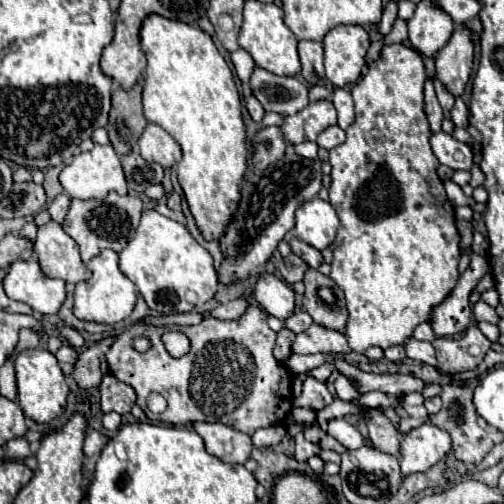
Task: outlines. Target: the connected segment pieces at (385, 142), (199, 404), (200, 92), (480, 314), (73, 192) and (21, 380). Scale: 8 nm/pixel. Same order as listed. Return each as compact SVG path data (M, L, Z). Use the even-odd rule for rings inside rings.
M404 43L384 45L380 59L352 87L356 117L346 129L346 141L328 151L332 165L330 205L340 219L340 229L332 243L334 261L330 277L346 295L348 325L344 335L356 353L364 353L368 347L388 349L402 345L412 337L418 323L430 321L432 309L448 297L460 277L460 235L454 223L454 207L436 175L440 163L428 141L430 125L424 113L424 81L424 61L414 49Z
M248 307L248 311L236 319L236 321L220 321L216 317L208 317L202 319L202 323L194 325L194 327L180 327L180 325L164 325L164 327L156 327L156 325L148 325L148 323L134 323L130 327L126 327L116 341L112 343L112 347L106 353L106 361L108 361L108 369L110 373L132 385L136 395L138 395L138 405L144 409L144 413L152 419L152 421L162 421L162 423L170 423L170 425L190 425L196 421L206 421L206 423L224 423L228 427L234 427L242 433L252 435L258 427L270 427L270 425L280 425L286 421L288 413L292 411L292 373L290 369L276 361L272 355L276 343L276 333L268 327L266 323L266 313L260 307ZM164 331L182 331L184 335L188 335L192 349L188 355L174 359L168 355L164 343L162 343L162 333ZM136 335L146 335L152 341L152 349L146 353L138 353L130 347L130 341ZM150 393L160 393L166 397L168 407L164 413L154 415L148 411L146 407L146 397Z
M150 13L142 21L140 47L146 55L144 117L168 131L182 149L178 181L188 207L206 239L220 241L226 223L240 201L240 181L246 173L246 127L232 71L212 37L198 25Z
M478 301L474 305L474 317L477 322L486 321L488 323L498 323L500 317L496 315L496 311L492 307L488 307L484 301Z
M94 145L92 151L76 155L74 161L60 171L58 181L64 187L64 193L68 197L76 197L76 199L84 199L84 201L86 199L104 199L110 191L116 191L120 195L126 195L126 191L128 191L118 153L114 151L112 145Z
M26 349L20 351L14 359L16 369L16 385L18 385L18 403L28 419L36 423L48 423L64 413L66 397L68 397L68 383L66 375L62 373L56 357L46 349Z

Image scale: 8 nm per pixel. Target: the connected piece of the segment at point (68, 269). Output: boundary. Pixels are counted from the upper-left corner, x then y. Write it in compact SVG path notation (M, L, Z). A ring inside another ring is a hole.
M54 221L38 229L34 251L46 277L58 277L66 283L80 283L90 277L88 267L80 259L76 241Z

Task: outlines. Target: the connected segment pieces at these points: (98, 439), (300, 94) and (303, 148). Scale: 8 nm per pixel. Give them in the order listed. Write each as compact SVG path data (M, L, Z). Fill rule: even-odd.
M90 429L88 435L86 435L86 441L84 441L84 453L86 453L88 457L92 457L92 455L100 453L106 443L108 443L108 437L104 437L100 431Z
M254 67L250 87L264 111L274 111L282 117L298 113L308 105L308 87L296 77L280 77L266 69Z
M304 141L304 143L300 143L298 147L296 147L296 153L298 155L302 155L302 157L306 157L306 159L318 159L318 145L316 143L310 143L310 141Z

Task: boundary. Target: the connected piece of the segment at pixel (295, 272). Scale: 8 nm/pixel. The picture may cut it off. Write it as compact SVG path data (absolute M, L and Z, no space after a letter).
M290 253L288 257L284 257L284 261L282 261L282 265L278 267L278 271L280 271L282 279L284 279L288 285L292 285L292 283L296 283L296 281L302 281L306 267L308 267L308 265L306 265L298 255Z

